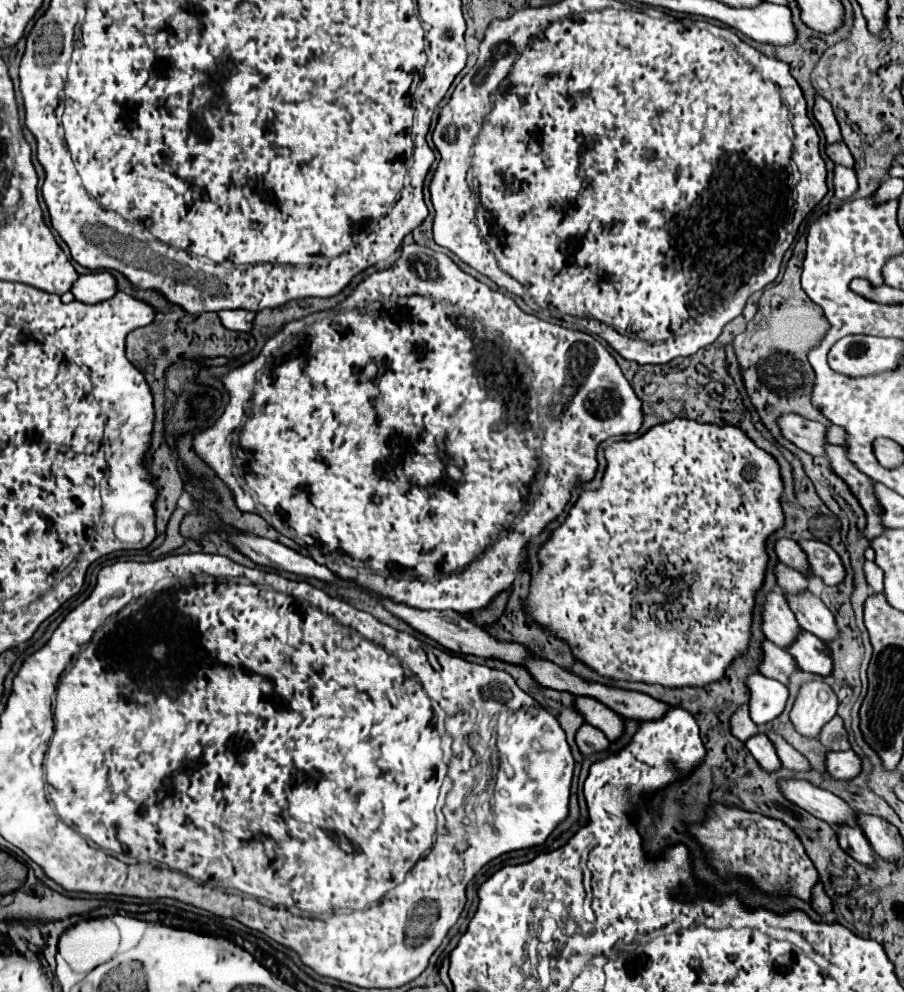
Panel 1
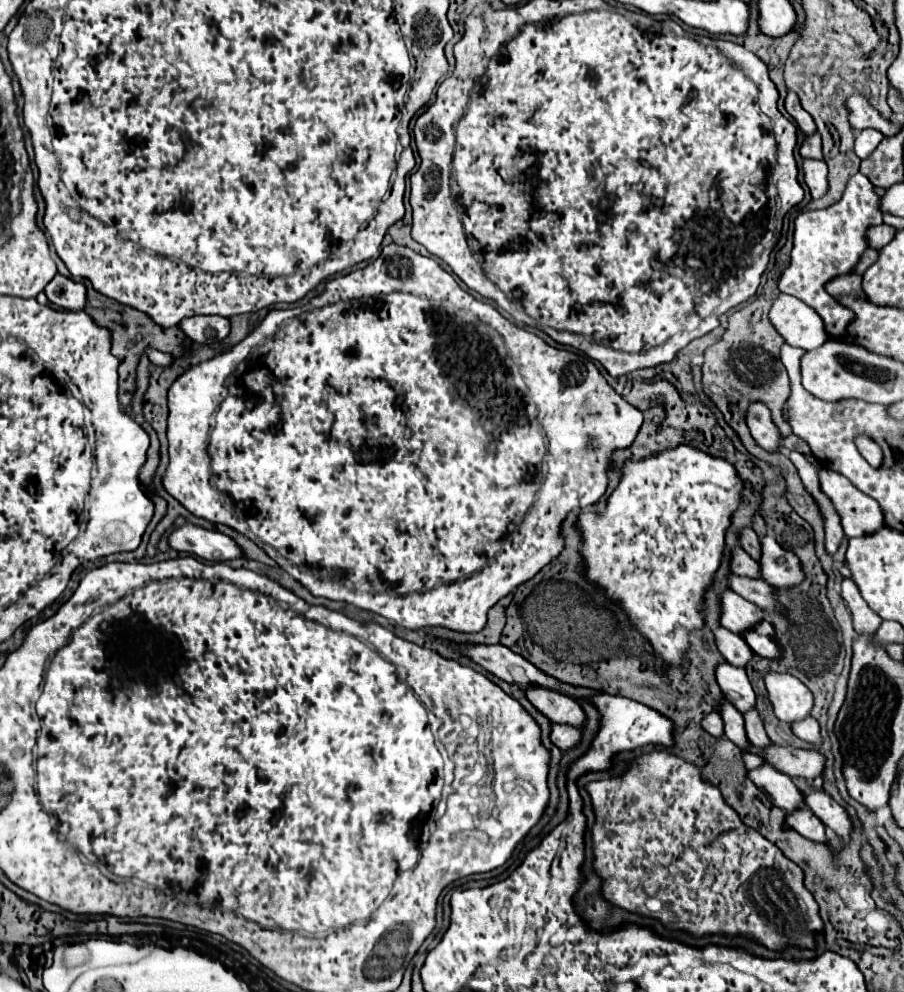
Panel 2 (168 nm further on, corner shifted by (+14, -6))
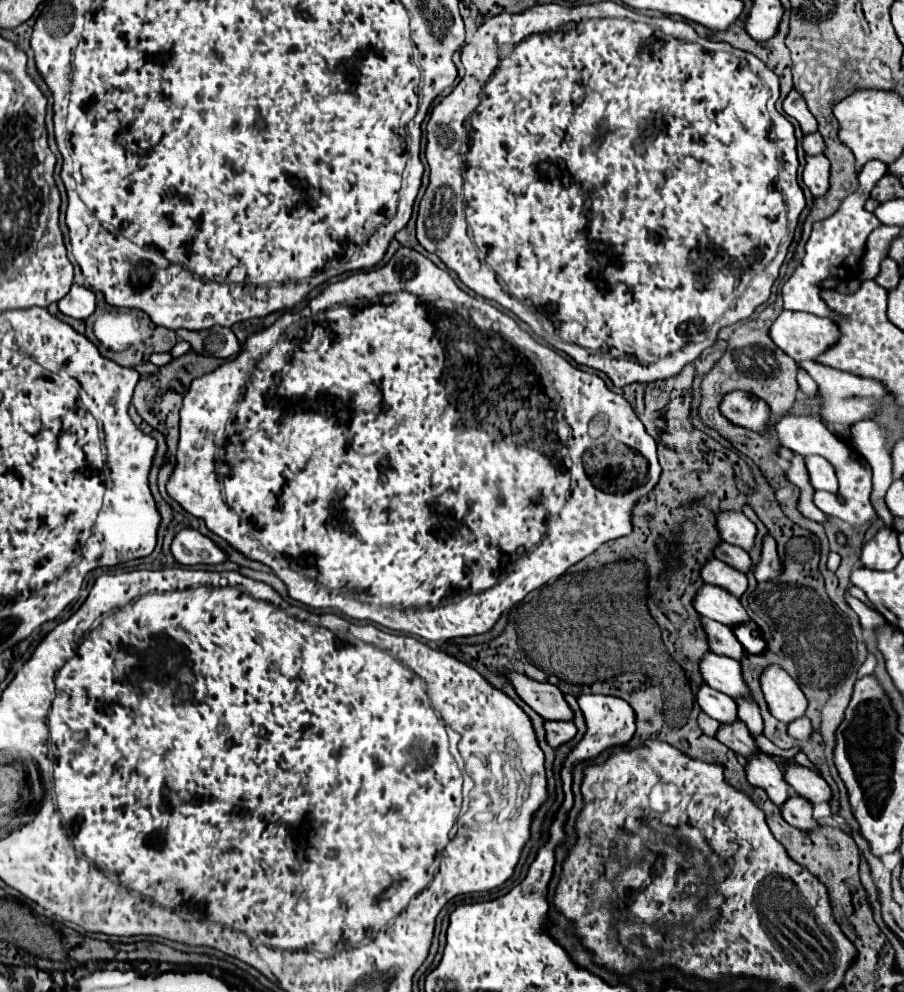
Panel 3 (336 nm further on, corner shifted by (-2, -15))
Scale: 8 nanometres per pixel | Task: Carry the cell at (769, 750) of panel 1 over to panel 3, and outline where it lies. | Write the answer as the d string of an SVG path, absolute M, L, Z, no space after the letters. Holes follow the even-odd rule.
M704 685L698 691L698 703L704 713L708 713L712 719L720 721L722 725L730 725L740 721L738 719L738 705L734 699L728 699L728 695L720 691L712 691L712 687Z

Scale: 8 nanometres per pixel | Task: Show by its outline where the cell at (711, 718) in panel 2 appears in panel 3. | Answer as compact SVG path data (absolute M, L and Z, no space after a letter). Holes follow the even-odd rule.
M706 713L700 715L698 725L700 725L700 729L702 729L706 735L710 735L710 737L716 737L716 733L718 733L718 729L720 729L720 723L718 723L716 719L710 719Z

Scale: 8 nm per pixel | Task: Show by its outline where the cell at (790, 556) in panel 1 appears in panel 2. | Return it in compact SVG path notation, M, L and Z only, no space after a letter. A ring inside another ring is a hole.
M752 528L738 530L738 542L754 560L760 558L760 538L756 536L756 532Z

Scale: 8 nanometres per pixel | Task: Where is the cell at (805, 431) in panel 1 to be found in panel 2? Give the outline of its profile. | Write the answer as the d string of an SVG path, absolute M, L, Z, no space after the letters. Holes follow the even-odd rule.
M752 402L748 406L748 414L746 414L746 424L752 432L752 438L766 450L776 452L780 448L780 434L778 428L774 426L772 418L770 418L770 410L762 404L762 402Z

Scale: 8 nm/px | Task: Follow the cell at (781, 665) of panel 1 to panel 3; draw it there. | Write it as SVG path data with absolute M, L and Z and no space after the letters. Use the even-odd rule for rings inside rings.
M704 619L704 627L708 627L712 653L724 655L724 657L730 657L736 661L740 661L746 655L742 643L736 639L736 635L730 627L724 627L720 623L712 623L710 619Z

